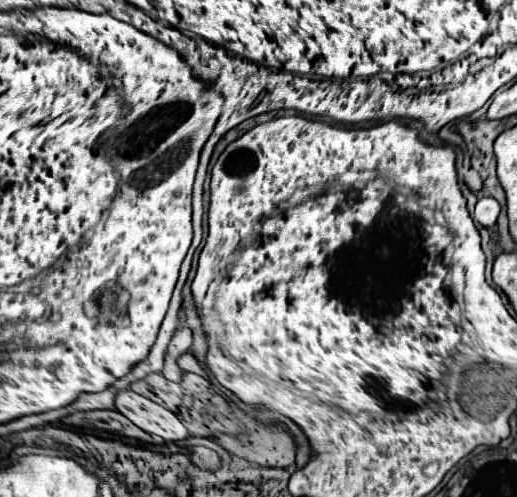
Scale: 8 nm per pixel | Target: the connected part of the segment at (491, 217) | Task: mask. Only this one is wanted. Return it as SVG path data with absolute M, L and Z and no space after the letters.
M482 197L476 203L476 211L474 211L474 219L484 225L484 227L494 227L500 215L500 203L492 197Z

